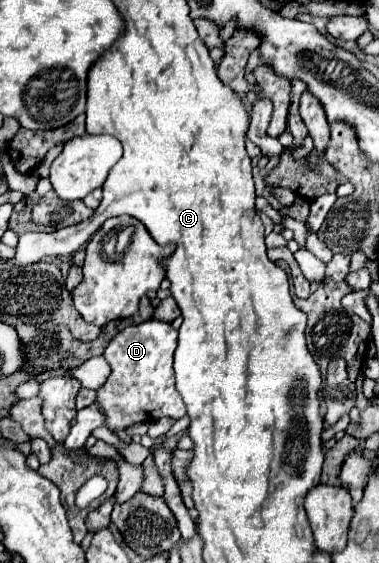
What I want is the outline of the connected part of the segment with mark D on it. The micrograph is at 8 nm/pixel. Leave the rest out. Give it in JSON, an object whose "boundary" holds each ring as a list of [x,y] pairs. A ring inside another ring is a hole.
{"boundary":[[[148,320],[138,326],[128,326],[120,330],[108,344],[104,358],[110,364],[112,372],[108,380],[96,390],[96,398],[88,408],[78,410],[78,420],[72,426],[68,438],[64,440],[66,448],[84,446],[86,438],[100,426],[116,430],[126,430],[136,422],[154,422],[158,418],[182,418],[186,414],[184,402],[174,388],[174,370],[172,358],[176,348],[178,332],[168,322]]]}

